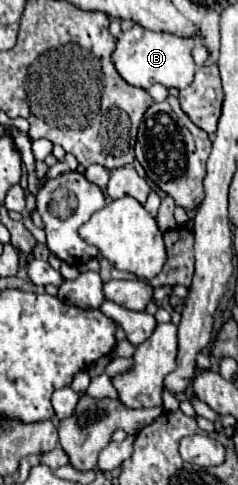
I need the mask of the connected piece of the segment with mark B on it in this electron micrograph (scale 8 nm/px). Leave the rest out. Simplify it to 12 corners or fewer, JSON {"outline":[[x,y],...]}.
{"outline":[[134,24],[112,60],[132,86],[192,82],[194,38]]}

